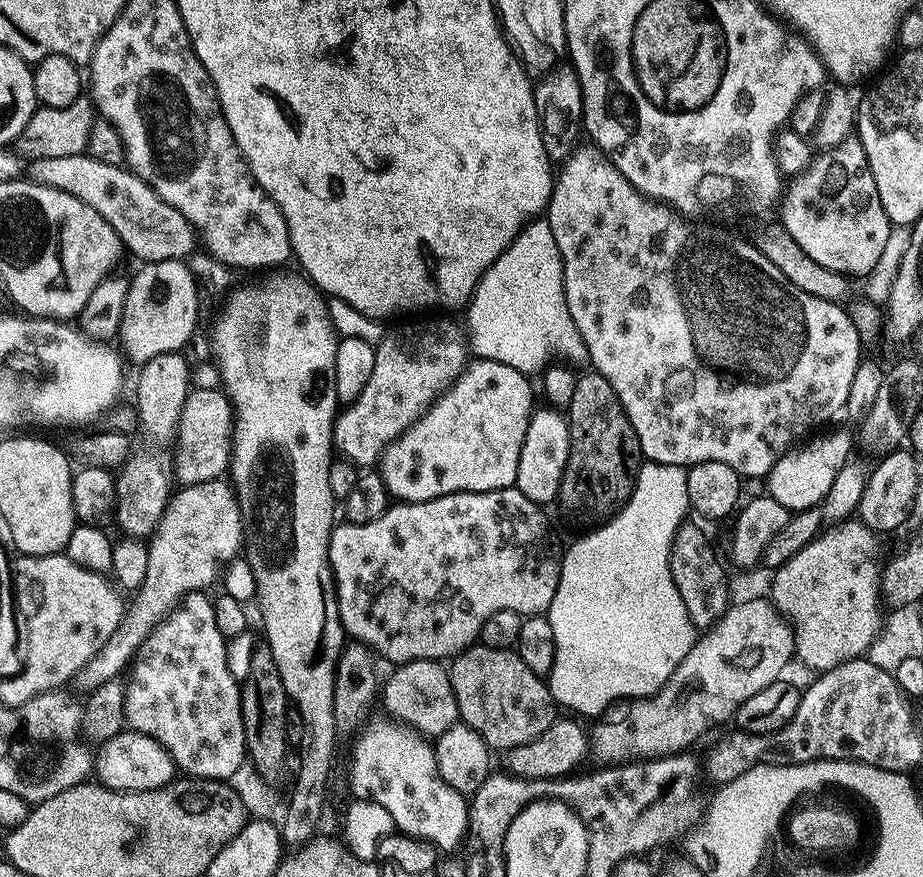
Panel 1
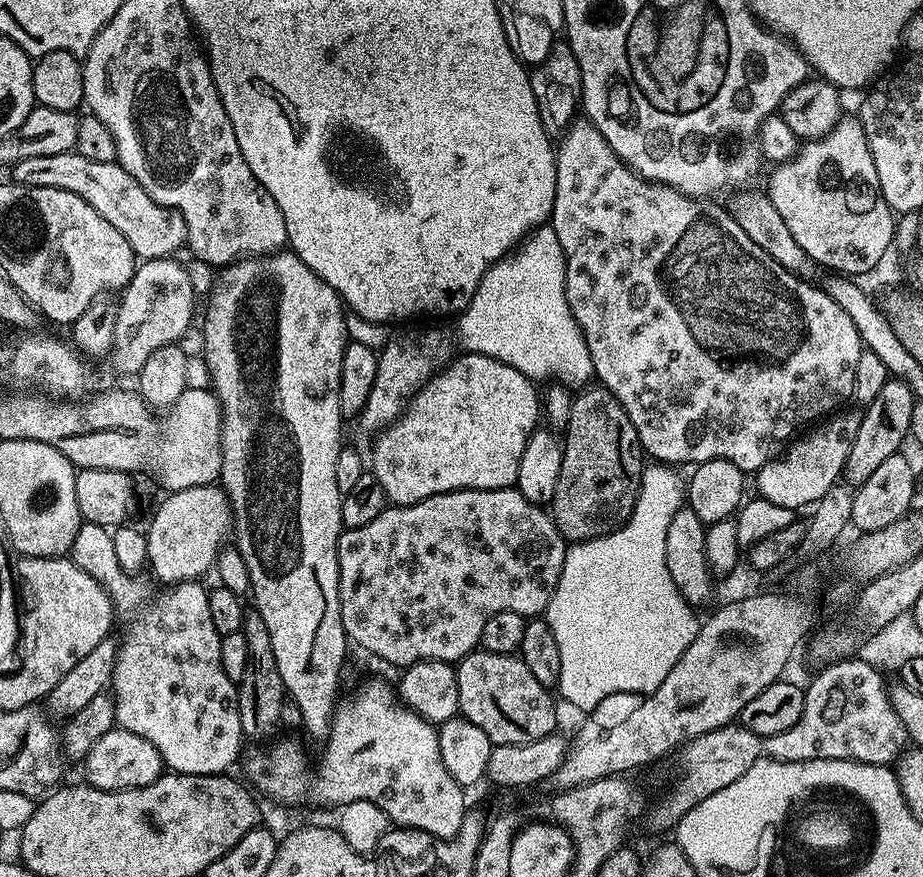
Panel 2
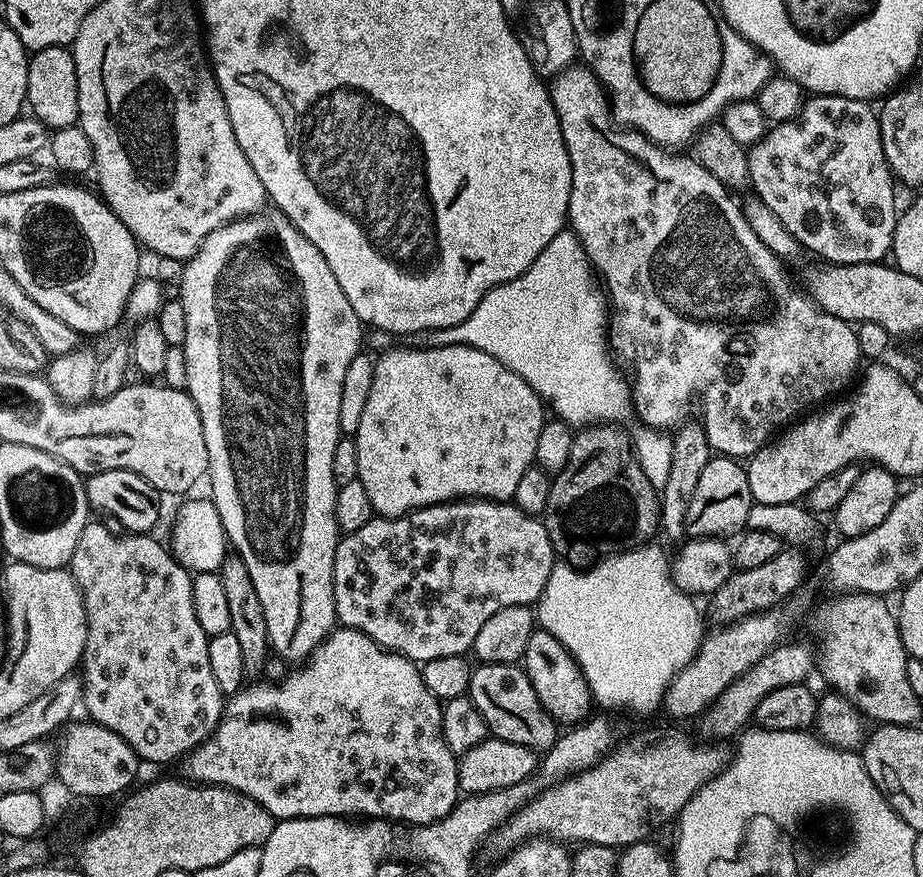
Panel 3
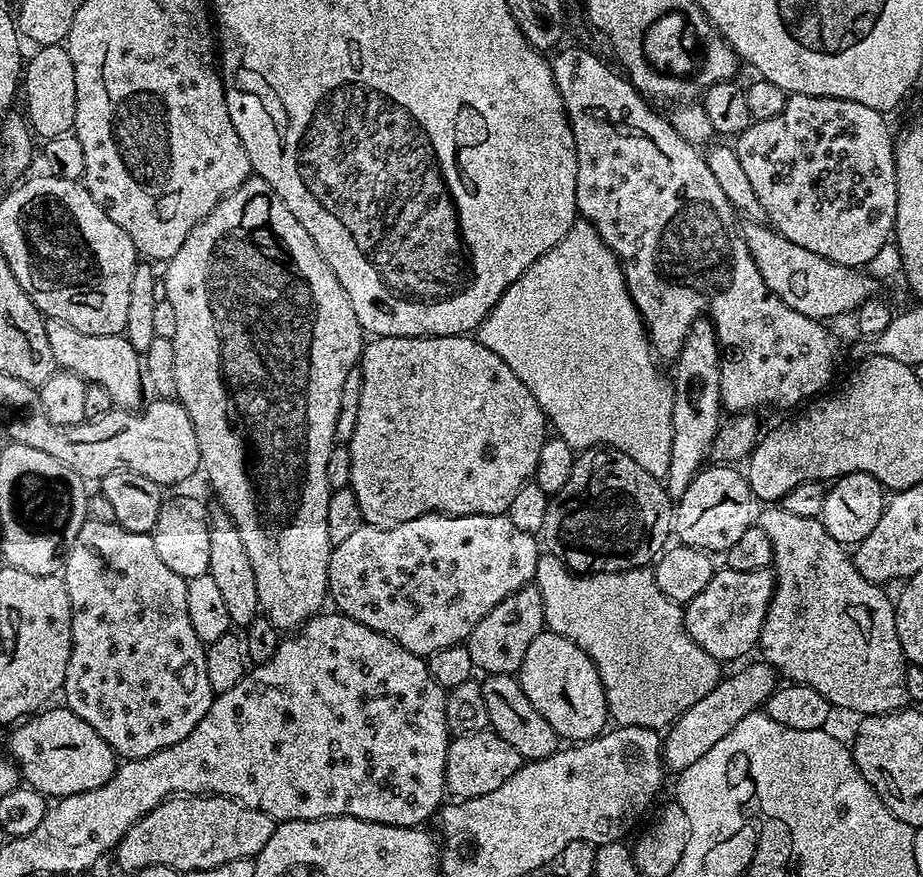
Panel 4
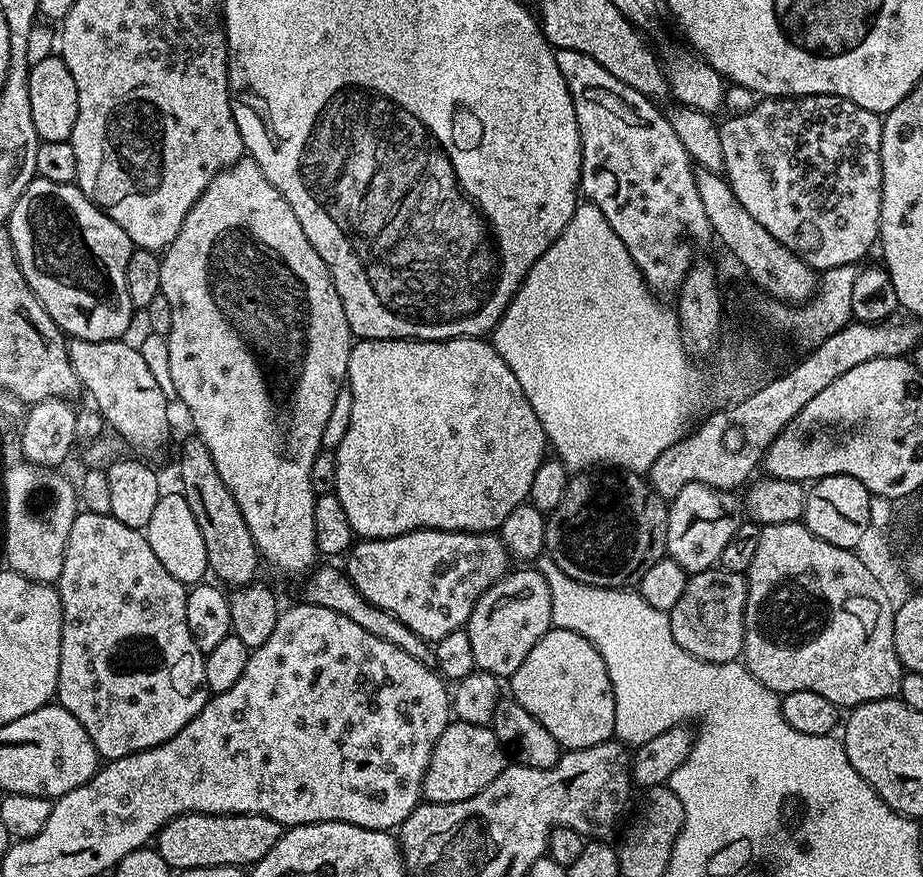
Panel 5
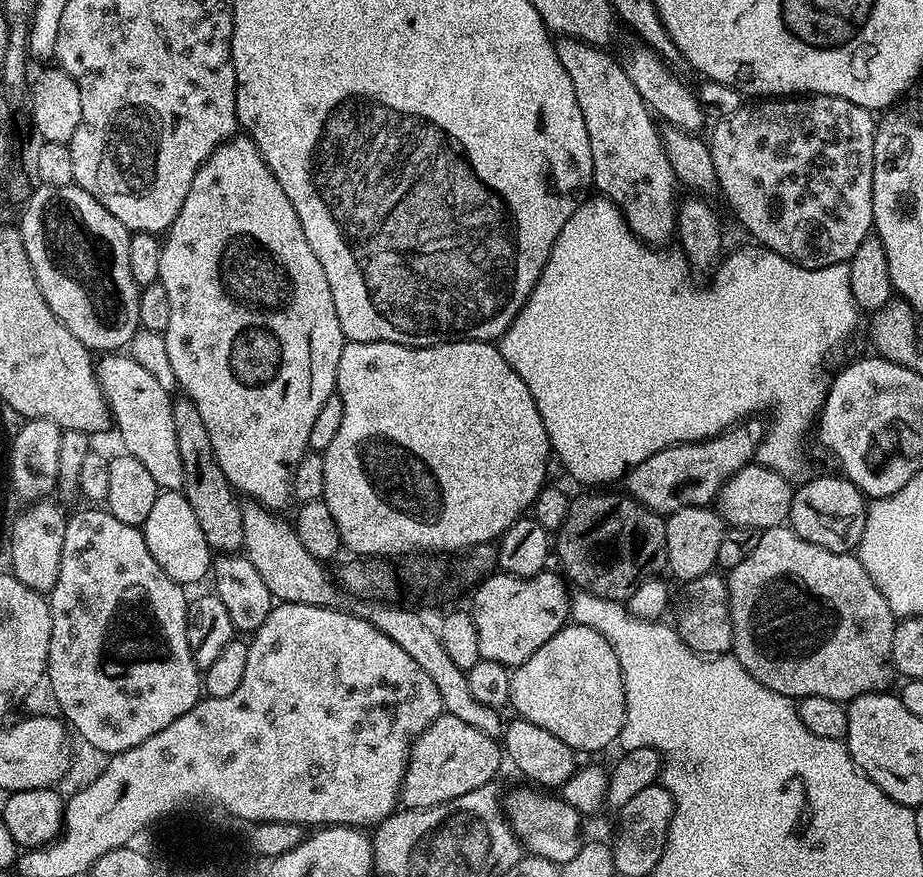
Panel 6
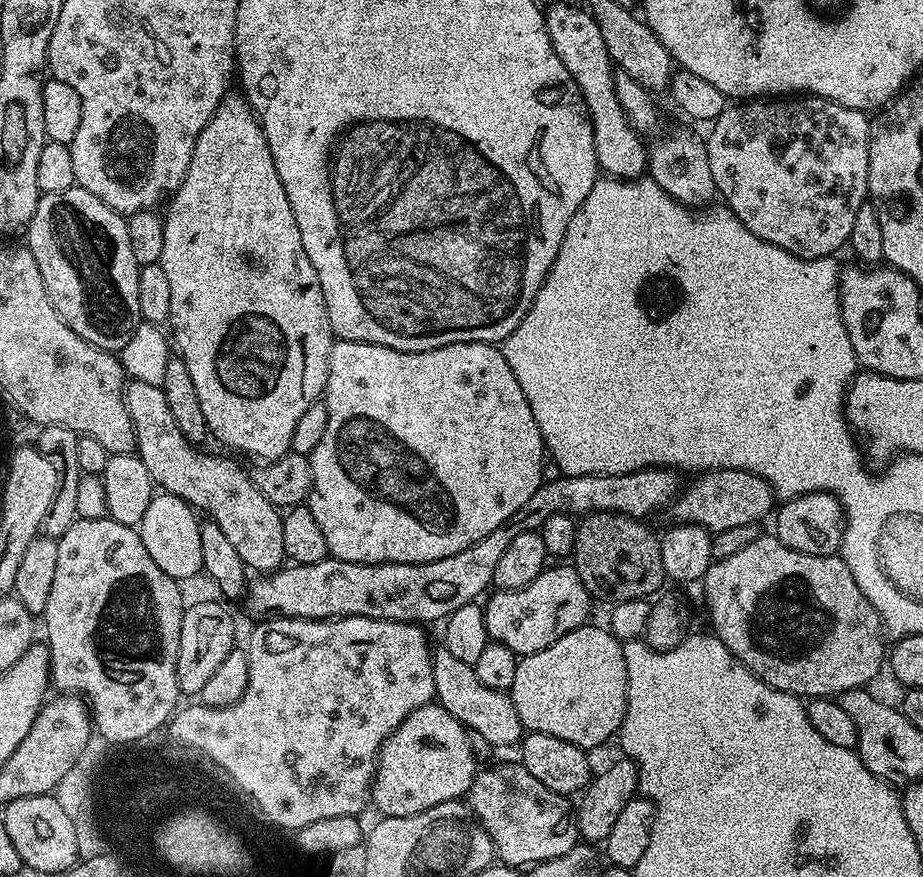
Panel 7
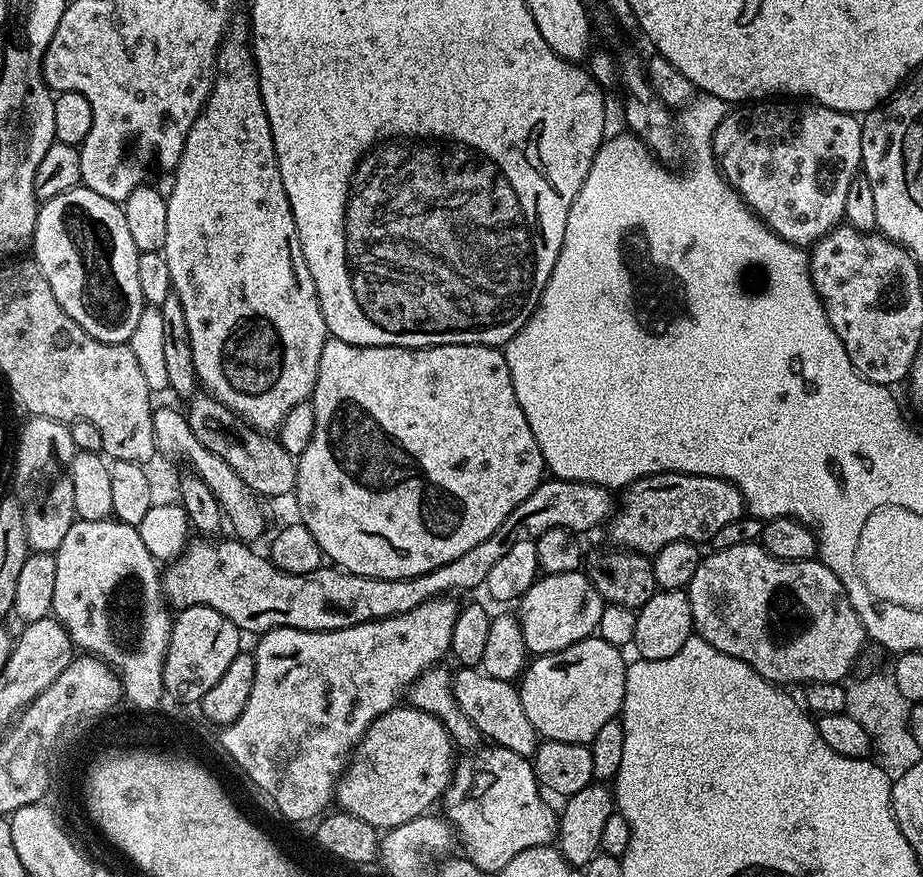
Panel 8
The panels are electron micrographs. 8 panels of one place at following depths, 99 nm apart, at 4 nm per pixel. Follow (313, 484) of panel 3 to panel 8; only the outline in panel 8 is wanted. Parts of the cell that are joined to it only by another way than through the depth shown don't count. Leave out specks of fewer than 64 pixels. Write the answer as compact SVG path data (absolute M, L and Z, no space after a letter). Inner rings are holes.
M229 23L224 37L220 40L220 48L216 51L216 67L208 101L204 103L204 108L198 114L194 126L190 126L190 134L186 134L186 146L182 150L180 161L176 164L172 178L172 189L167 189L166 192L168 201L166 206L166 242L162 255L170 268L171 291L178 298L178 302L182 302L182 311L186 314L186 327L190 329L190 346L194 350L197 381L214 398L218 398L218 402L222 402L227 408L244 417L247 424L251 424L252 427L260 429L265 434L271 433L273 430L279 429L286 414L294 406L305 403L311 397L312 387L318 374L318 358L322 358L322 346L330 337L326 322L322 318L322 306L316 293L314 278L310 278L310 270L306 266L306 258L302 254L294 214L290 202L286 198L286 186L282 186L282 174L278 170L274 138L270 134L270 122L266 118L266 106L262 102L260 83L256 73L256 60L252 56L250 28L247 23Z

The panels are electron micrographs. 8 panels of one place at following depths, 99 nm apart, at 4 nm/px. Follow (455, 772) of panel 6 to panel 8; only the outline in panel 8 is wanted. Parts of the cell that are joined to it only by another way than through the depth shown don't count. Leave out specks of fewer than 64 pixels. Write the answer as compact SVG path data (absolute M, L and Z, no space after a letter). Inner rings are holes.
M397 706L382 714L364 732L364 737L356 745L337 785L335 799L340 800L343 811L370 822L378 830L397 828L414 818L425 815L432 803L439 801L454 775L452 760L452 740L444 722L428 712L411 706Z

